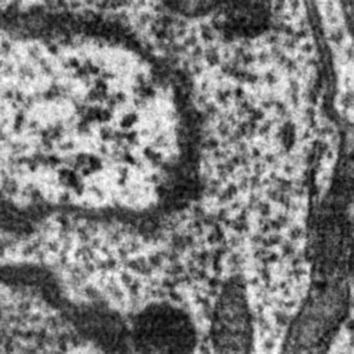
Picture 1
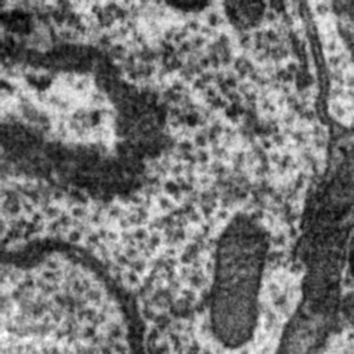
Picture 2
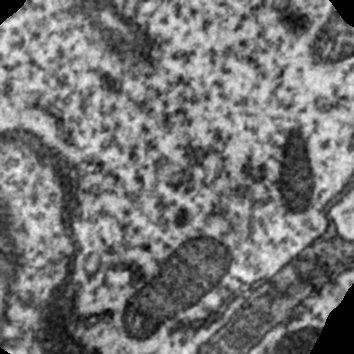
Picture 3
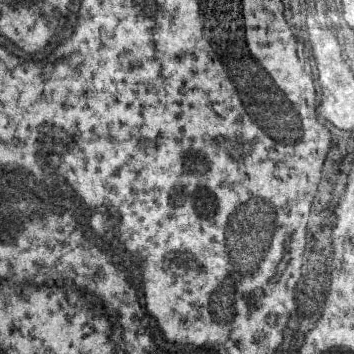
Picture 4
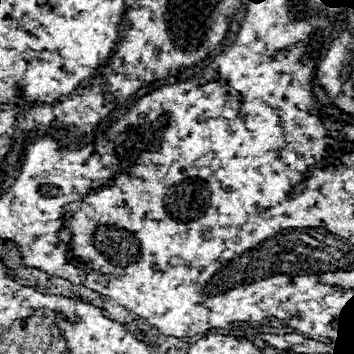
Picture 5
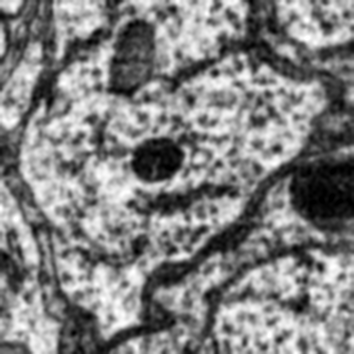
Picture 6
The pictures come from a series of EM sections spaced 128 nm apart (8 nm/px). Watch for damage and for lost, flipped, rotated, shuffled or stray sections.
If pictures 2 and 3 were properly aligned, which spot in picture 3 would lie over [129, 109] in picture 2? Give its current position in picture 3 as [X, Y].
[178, 94]

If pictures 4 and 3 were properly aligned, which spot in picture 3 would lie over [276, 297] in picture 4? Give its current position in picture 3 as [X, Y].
[188, 332]

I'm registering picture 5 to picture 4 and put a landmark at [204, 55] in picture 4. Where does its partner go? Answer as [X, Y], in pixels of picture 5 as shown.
[290, 230]

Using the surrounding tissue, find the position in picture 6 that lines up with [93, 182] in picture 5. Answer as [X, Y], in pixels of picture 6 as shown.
[153, 258]

